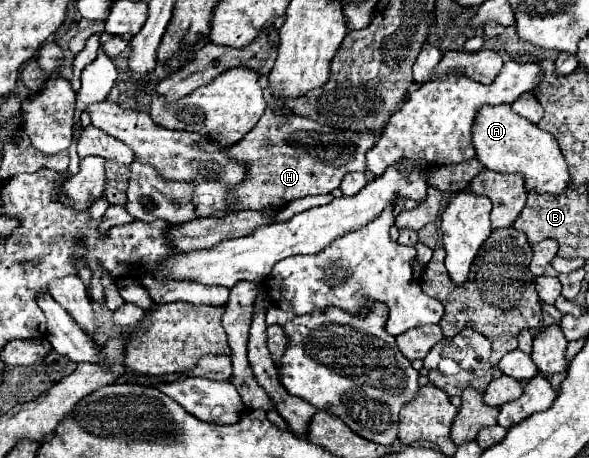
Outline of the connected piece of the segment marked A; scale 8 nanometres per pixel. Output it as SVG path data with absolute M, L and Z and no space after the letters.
M509 104L481 106L473 122L473 148L475 156L493 172L517 172L525 176L525 188L545 194L563 192L569 180L565 158L557 148L551 134L539 130L533 122L517 116Z

